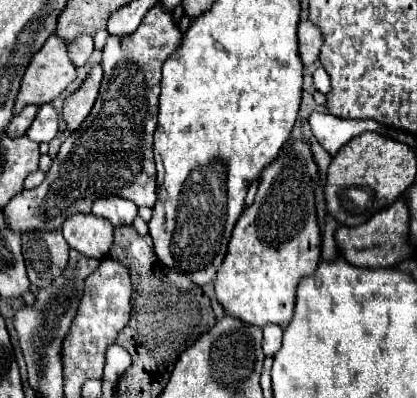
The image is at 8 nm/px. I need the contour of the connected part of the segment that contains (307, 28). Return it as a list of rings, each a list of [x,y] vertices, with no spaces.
[[[303,20],[299,24],[297,34],[299,34],[299,52],[301,52],[301,58],[303,58],[303,64],[311,66],[319,58],[319,52],[321,52],[321,46],[323,46],[323,34],[309,20]]]

